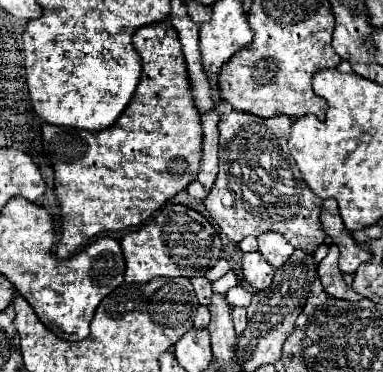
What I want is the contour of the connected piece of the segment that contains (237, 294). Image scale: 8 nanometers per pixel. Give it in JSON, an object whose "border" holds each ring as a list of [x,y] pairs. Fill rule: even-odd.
{"border":[[[235,286],[226,292],[225,297],[232,306],[247,308],[251,303],[252,293],[243,286]]]}

